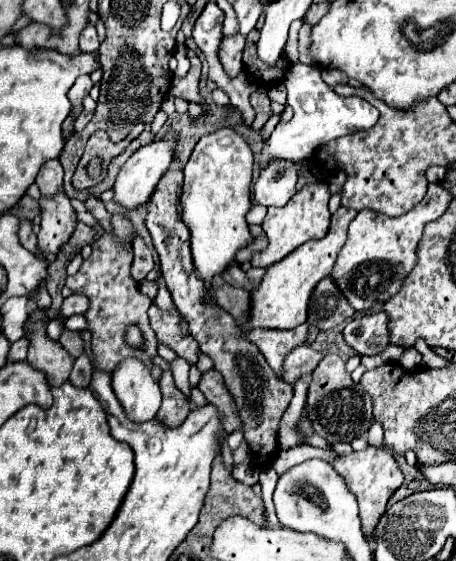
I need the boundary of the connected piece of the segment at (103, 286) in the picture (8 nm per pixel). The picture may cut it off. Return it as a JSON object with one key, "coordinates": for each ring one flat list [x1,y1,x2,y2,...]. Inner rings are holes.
{"coordinates":[[112,216,114,234,104,234,92,244,92,254,82,262,80,270,74,276,68,276,66,286,72,288,76,294,84,294,90,298,90,310,86,312,88,328,92,332,92,352,94,352,94,366,100,370,112,372,118,362,124,358,140,358,152,370,152,378,160,380,162,370,152,366,152,356,156,356,156,334,148,322,148,308,152,300,140,292,138,284,130,278,132,266,132,224,124,216],[138,326,144,336,144,348,134,350,126,342,126,328]]}

